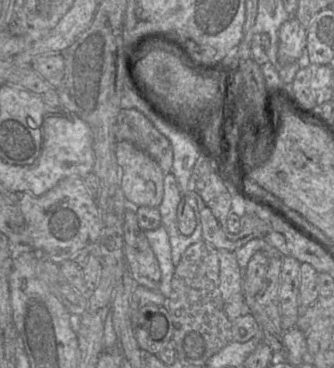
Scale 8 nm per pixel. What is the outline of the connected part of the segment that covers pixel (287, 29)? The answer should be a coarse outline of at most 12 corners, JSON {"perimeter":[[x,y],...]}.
{"perimeter":[[295,17],[278,31],[282,66],[303,61],[306,29]]}

